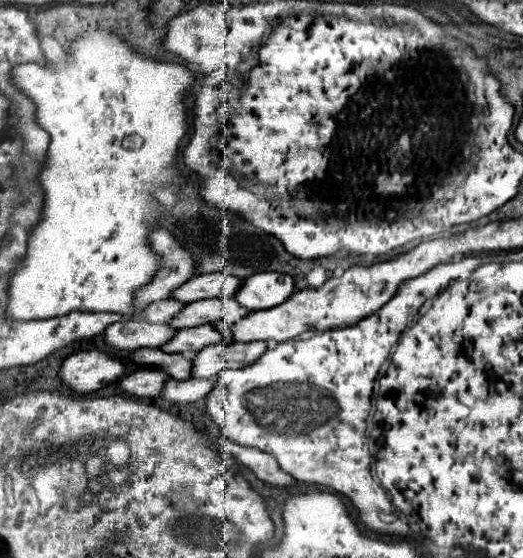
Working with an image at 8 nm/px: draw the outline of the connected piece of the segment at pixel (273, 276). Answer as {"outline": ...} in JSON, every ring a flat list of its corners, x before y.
{"outline":[[254,273,242,281,238,295,234,297,248,311,270,309,290,297,294,281,284,273]]}

